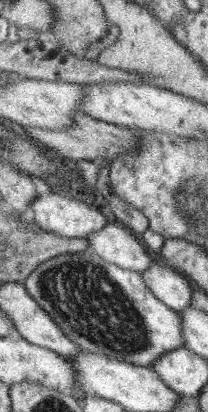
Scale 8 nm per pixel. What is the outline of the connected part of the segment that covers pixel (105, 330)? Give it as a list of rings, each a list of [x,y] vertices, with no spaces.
[[[91,249],[41,264],[26,278],[26,287],[83,351],[153,366],[165,353],[182,348],[184,343],[180,314],[149,289],[142,273],[105,261]]]

